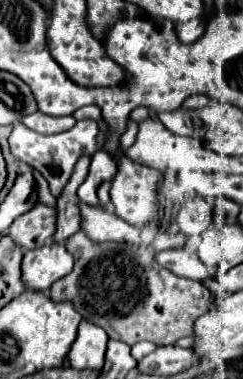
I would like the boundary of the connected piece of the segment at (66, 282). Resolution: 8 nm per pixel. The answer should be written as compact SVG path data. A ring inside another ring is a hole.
M84 231L74 233L66 241L66 245L68 245L68 251L72 251L76 263L68 277L62 277L60 281L52 285L50 297L54 301L72 301L76 305L76 311L80 311L84 319L104 327L110 339L118 339L128 345L134 345L144 339L156 345L174 345L180 337L192 335L194 327L190 325L194 325L196 317L206 313L208 307L214 303L214 295L202 283L176 277L172 271L156 265L154 253L148 247L140 249L140 247L126 245L126 243L96 245L94 241L86 237Z

